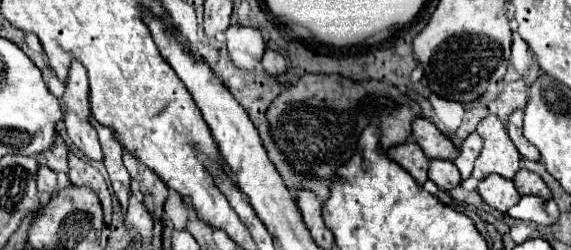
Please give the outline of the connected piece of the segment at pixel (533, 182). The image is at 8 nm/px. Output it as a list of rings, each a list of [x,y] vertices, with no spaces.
[[[520,169],[512,181],[514,181],[514,185],[516,185],[520,195],[538,195],[542,199],[550,199],[552,197],[552,193],[546,187],[546,183],[532,171]]]

